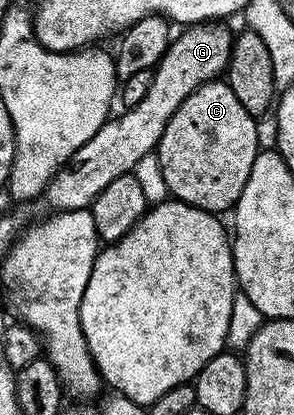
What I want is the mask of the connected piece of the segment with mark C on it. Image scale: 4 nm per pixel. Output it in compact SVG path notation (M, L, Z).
M213 79L199 85L170 115L158 146L162 176L169 194L208 213L224 215L238 203L250 167L261 152L257 118L242 107L227 80Z

